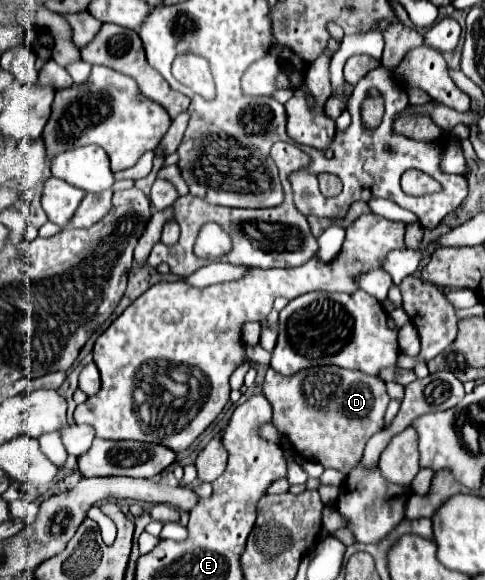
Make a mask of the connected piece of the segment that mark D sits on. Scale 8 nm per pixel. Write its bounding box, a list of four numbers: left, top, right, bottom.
[263,366,389,474]

